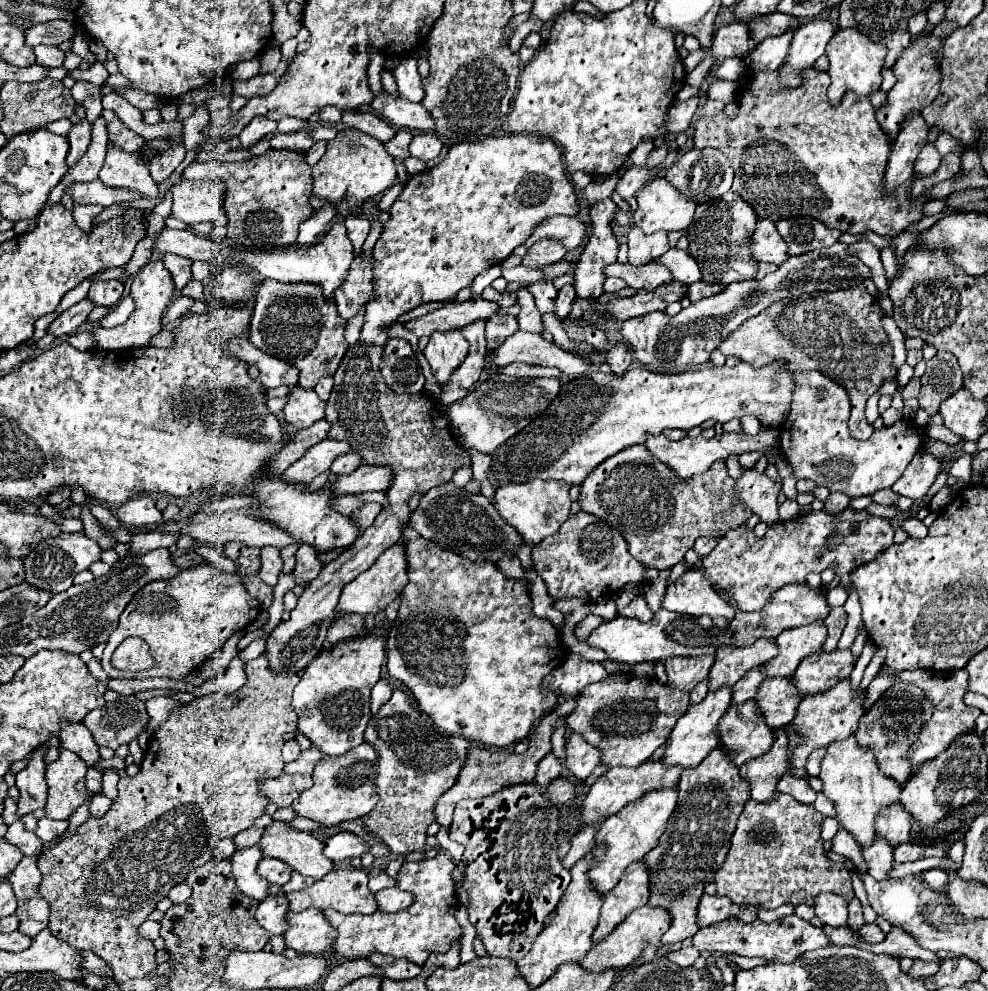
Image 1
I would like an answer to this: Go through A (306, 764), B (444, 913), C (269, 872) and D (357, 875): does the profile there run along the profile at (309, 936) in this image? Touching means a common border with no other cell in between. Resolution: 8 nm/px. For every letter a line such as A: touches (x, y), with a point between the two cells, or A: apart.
A: apart
B: touches (333, 928)
C: apart
D: touches (306, 908)

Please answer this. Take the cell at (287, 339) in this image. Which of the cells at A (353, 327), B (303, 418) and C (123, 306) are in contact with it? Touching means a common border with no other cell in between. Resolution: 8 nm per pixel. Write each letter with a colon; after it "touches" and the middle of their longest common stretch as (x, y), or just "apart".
A: touches (344, 333)
B: touches (303, 387)
C: apart

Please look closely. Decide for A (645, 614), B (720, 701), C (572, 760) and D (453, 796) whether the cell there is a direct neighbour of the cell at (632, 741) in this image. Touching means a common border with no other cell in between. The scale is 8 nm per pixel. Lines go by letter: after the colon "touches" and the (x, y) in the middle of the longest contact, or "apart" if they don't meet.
A: apart
B: touches (678, 720)
C: touches (590, 743)
D: touches (573, 709)

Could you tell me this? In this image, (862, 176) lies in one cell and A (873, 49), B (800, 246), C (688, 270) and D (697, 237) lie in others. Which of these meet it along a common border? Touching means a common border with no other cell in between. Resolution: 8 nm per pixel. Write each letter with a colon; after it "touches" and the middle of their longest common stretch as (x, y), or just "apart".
A: touches (843, 93)
B: touches (828, 226)
C: apart
D: touches (745, 201)

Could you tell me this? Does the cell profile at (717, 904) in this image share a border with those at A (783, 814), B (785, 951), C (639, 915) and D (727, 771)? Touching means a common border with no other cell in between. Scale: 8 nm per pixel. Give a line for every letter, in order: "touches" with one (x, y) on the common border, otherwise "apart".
A: touches (727, 898)
B: touches (713, 924)
C: apart
D: touches (695, 910)

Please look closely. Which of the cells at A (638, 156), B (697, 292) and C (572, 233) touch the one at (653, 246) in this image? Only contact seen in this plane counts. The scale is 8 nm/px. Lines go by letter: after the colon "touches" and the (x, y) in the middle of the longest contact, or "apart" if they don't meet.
A: apart
B: apart
C: apart

